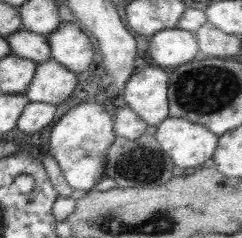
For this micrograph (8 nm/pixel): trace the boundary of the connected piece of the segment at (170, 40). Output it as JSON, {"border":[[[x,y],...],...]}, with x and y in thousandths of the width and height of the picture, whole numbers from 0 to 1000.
{"border":[[[744,118],[669,122],[624,151],[616,223],[665,282],[723,282],[826,244],[802,134]]]}

